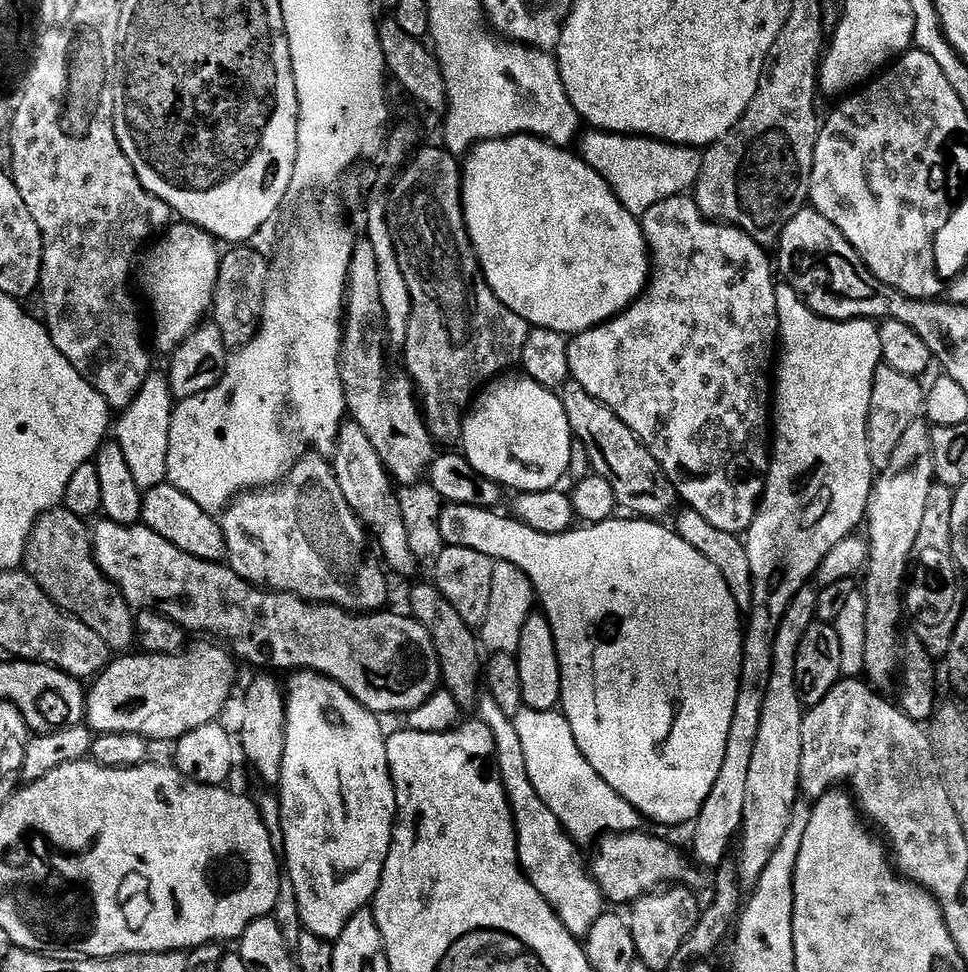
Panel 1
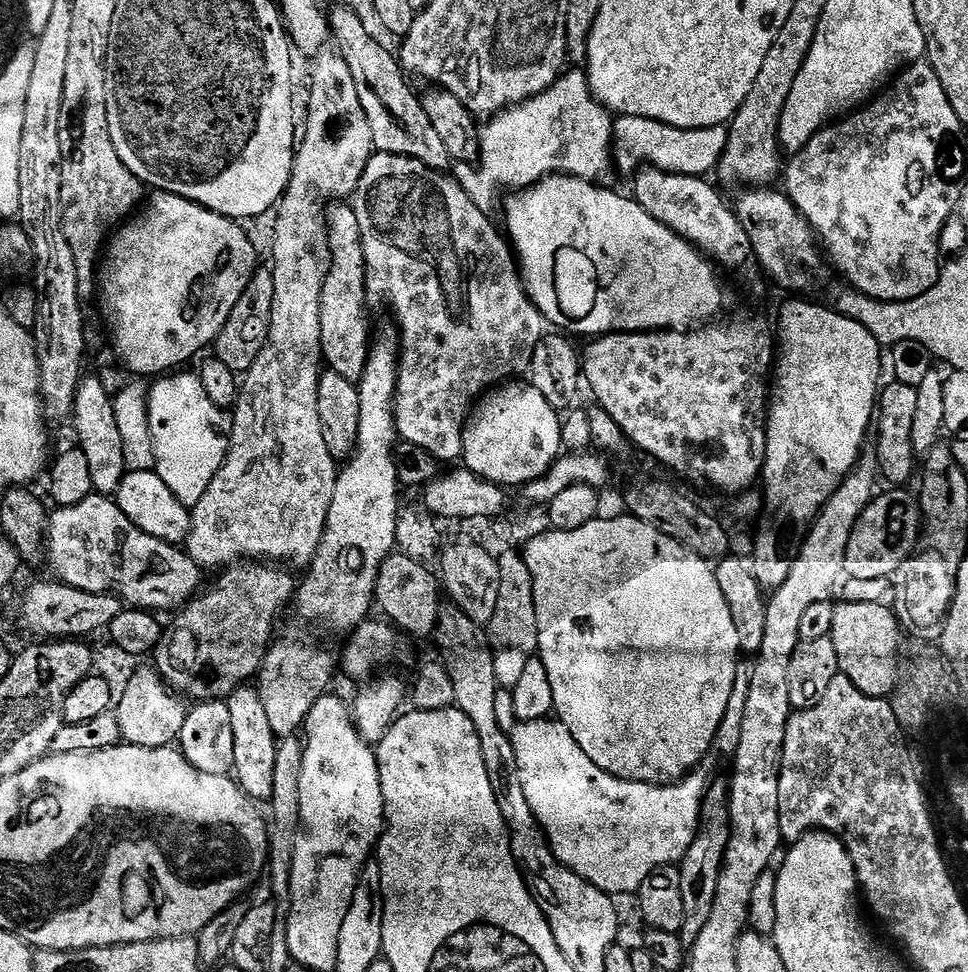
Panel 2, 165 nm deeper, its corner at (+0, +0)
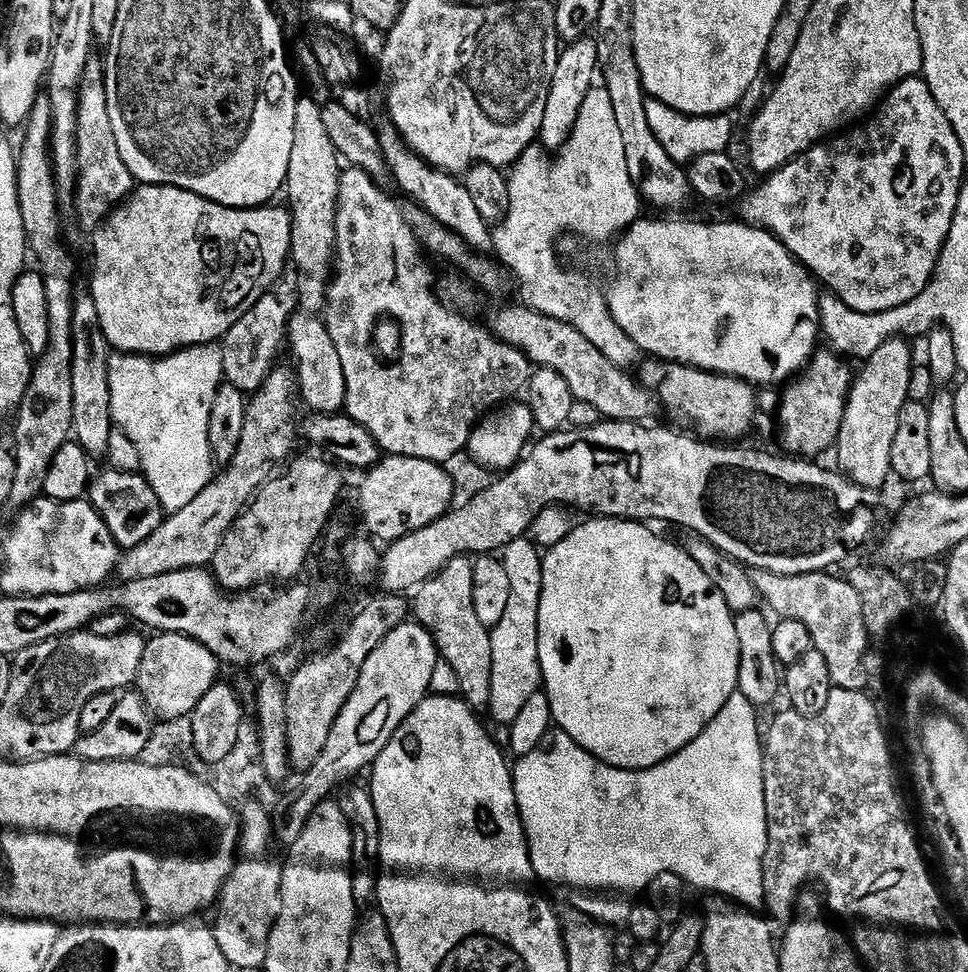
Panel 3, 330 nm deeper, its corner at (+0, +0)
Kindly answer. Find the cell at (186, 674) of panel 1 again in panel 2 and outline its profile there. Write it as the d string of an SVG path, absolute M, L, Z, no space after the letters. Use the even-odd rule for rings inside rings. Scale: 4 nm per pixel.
M260 562L237 563L235 566L229 567L227 570L221 571L219 575L217 575L221 576L216 580L216 588L212 589L210 592L207 592L207 590L203 591L175 613L176 621L173 622L172 628L170 624L170 631L165 635L164 639L161 640L160 645L156 647L154 653L154 659L156 659L156 661L154 661L154 667L156 671L159 672L162 679L166 681L169 688L175 690L177 693L183 694L189 701L192 699L192 702L224 700L229 697L236 688L245 687L245 685L251 681L248 679L250 679L251 676L253 679L253 677L259 673L260 667L264 664L264 655L274 643L274 635L272 636L272 631L276 628L276 615L283 610L284 604L291 605L293 603L298 587L297 577L292 577L291 574L293 575L293 573L291 571L288 571L288 573L283 572L283 570L288 571L280 566L265 566Z

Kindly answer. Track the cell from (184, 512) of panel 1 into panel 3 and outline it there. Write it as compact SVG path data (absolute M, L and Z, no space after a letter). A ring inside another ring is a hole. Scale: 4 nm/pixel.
M107 471L97 480L95 477L89 483L86 499L95 508L96 513L103 518L121 550L136 548L142 542L146 542L146 538L150 538L154 530L158 530L160 523L166 519L165 513L143 475L136 472Z

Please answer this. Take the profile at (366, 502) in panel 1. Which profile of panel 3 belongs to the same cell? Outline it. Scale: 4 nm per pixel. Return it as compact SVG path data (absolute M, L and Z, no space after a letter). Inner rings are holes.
M312 314L293 315L286 329L287 347L292 347L292 360L298 385L298 396L309 413L339 413L344 408L346 386L342 370L342 354L336 349L323 319Z

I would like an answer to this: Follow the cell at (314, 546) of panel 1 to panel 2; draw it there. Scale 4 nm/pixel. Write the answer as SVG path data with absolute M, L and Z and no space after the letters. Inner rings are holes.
M335 50L324 52L312 64L312 85L308 88L308 121L305 124L303 121L302 124L302 139L296 149L296 158L292 162L292 177L288 183L288 188L274 209L276 225L272 228L272 261L270 261L272 277L274 278L274 310L270 314L268 337L254 362L254 366L243 377L240 384L240 397L237 398L234 409L236 417L231 417L230 420L230 443L224 465L220 467L218 474L214 474L214 482L210 482L210 486L206 486L206 494L202 494L199 502L191 509L192 529L186 541L186 551L191 560L195 564L199 564L201 569L216 568L215 570L220 570L225 566L235 565L237 562L256 562L263 558L268 562L293 564L293 566L288 566L293 569L304 570L316 557L316 551L322 542L324 523L330 514L330 504L334 502L334 486L338 475L338 462L330 454L330 450L326 450L326 438L322 438L322 418L318 418L318 386L324 364L320 291L324 289L324 277L328 275L328 265L332 258L332 249L328 247L326 209L333 202L340 202L351 197L366 170L366 162L370 162L373 154L374 134L370 134L370 122L366 122L366 110L362 110L362 102L358 99L358 89L354 87L354 74L350 74L350 66L346 66L346 62L340 57L339 52Z

